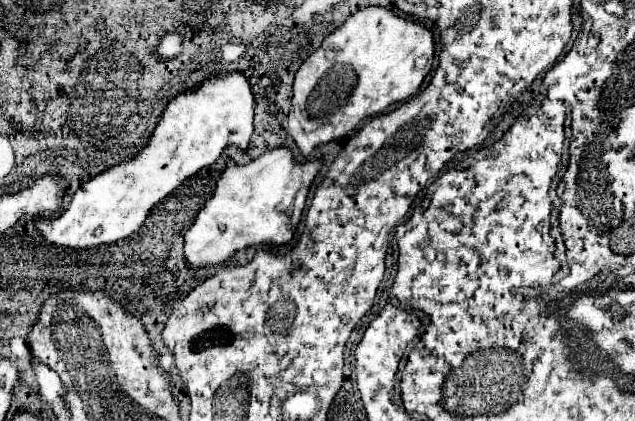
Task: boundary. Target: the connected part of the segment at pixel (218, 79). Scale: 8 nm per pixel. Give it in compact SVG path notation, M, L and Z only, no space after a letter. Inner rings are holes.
M242 72L220 74L206 80L196 92L178 94L162 114L150 144L132 160L126 160L84 182L72 196L60 218L38 220L38 234L54 246L86 250L114 244L138 232L150 210L172 194L186 178L212 166L228 148L248 148L254 120L254 96Z

